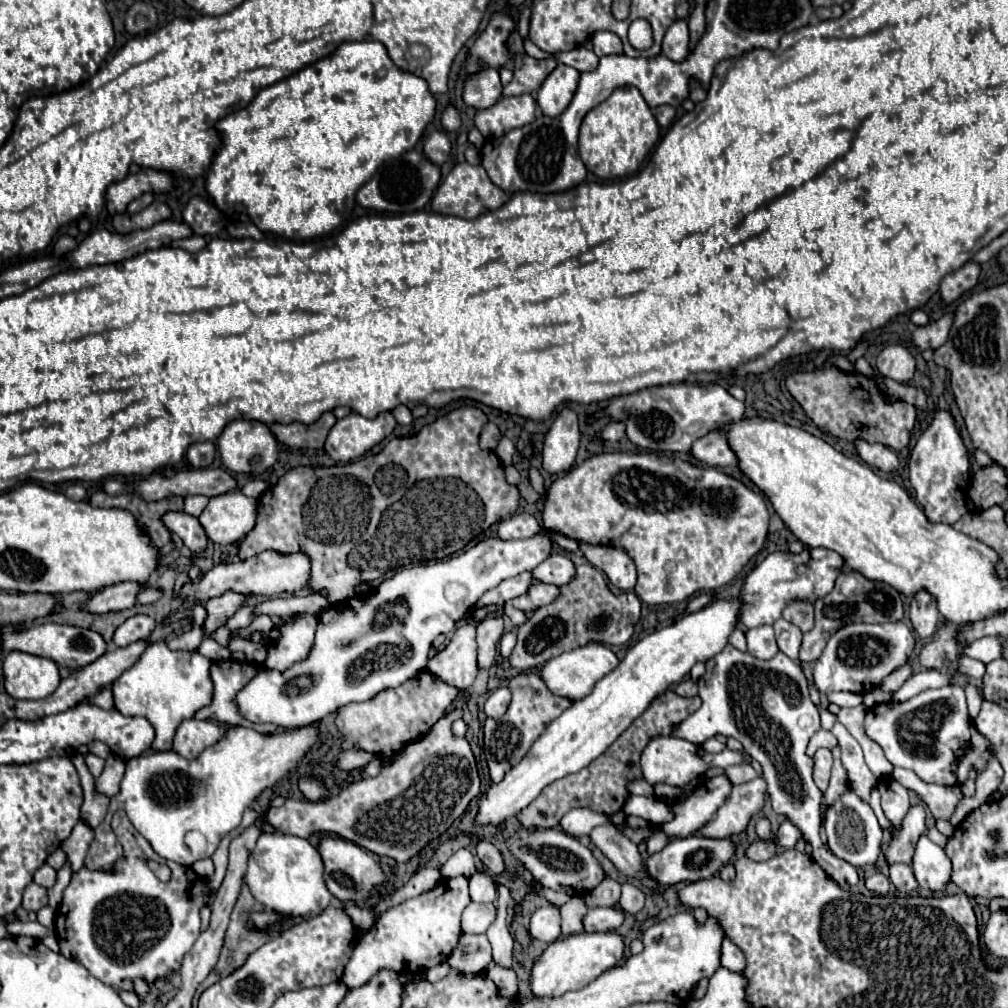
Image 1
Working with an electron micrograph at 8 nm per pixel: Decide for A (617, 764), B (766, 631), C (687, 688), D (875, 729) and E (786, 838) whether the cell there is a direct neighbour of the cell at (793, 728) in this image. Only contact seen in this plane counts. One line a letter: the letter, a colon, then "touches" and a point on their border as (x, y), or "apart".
A: touches (687, 715)
B: touches (762, 658)
C: touches (698, 688)
D: apart
E: touches (795, 824)

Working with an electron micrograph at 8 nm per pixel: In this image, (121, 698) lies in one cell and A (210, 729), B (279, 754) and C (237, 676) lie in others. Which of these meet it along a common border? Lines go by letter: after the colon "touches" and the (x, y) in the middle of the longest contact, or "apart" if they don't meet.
A: touches (175, 729)
B: touches (160, 751)
C: touches (211, 690)

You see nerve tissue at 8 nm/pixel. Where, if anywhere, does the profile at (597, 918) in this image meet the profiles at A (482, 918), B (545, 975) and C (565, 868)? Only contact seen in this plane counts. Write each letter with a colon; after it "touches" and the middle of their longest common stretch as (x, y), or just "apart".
A: apart
B: touches (600, 931)
C: apart

